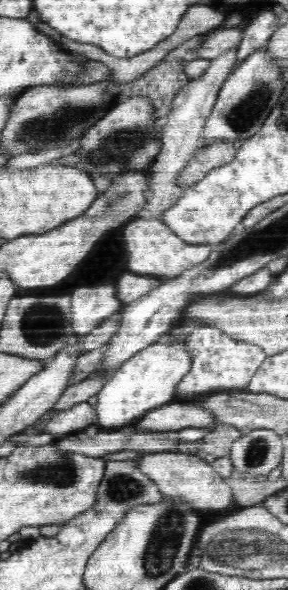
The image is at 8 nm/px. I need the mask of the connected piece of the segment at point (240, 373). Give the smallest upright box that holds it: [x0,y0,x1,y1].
[174,323,269,402]

